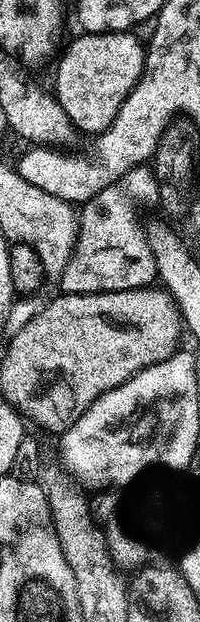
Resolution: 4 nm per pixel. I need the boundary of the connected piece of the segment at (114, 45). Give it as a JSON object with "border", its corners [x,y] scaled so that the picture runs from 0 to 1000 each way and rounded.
{"border":[[[540,50],[510,56],[405,53],[390,58],[350,66],[345,77],[335,69],[300,84],[305,96],[300,88],[280,96],[275,151],[295,169],[315,169],[315,182],[335,182],[390,212],[500,214],[575,195],[615,162],[705,129],[730,77],[645,50]]]}

